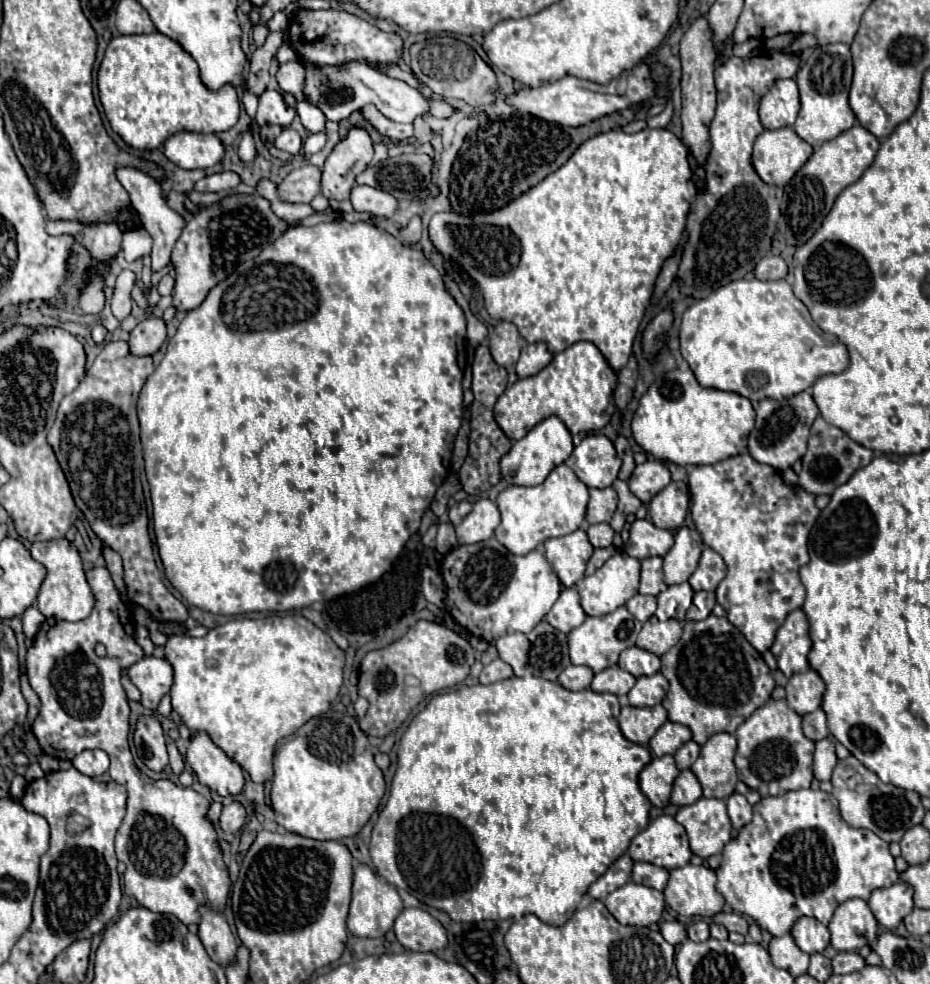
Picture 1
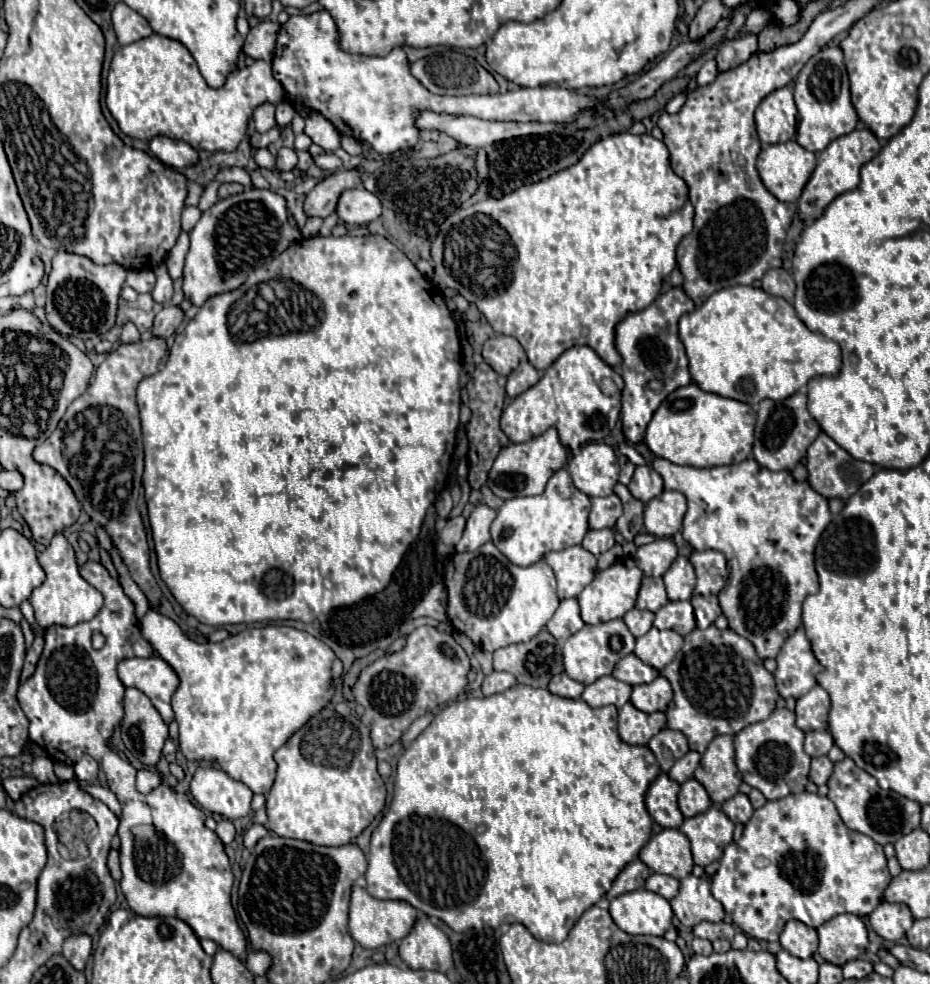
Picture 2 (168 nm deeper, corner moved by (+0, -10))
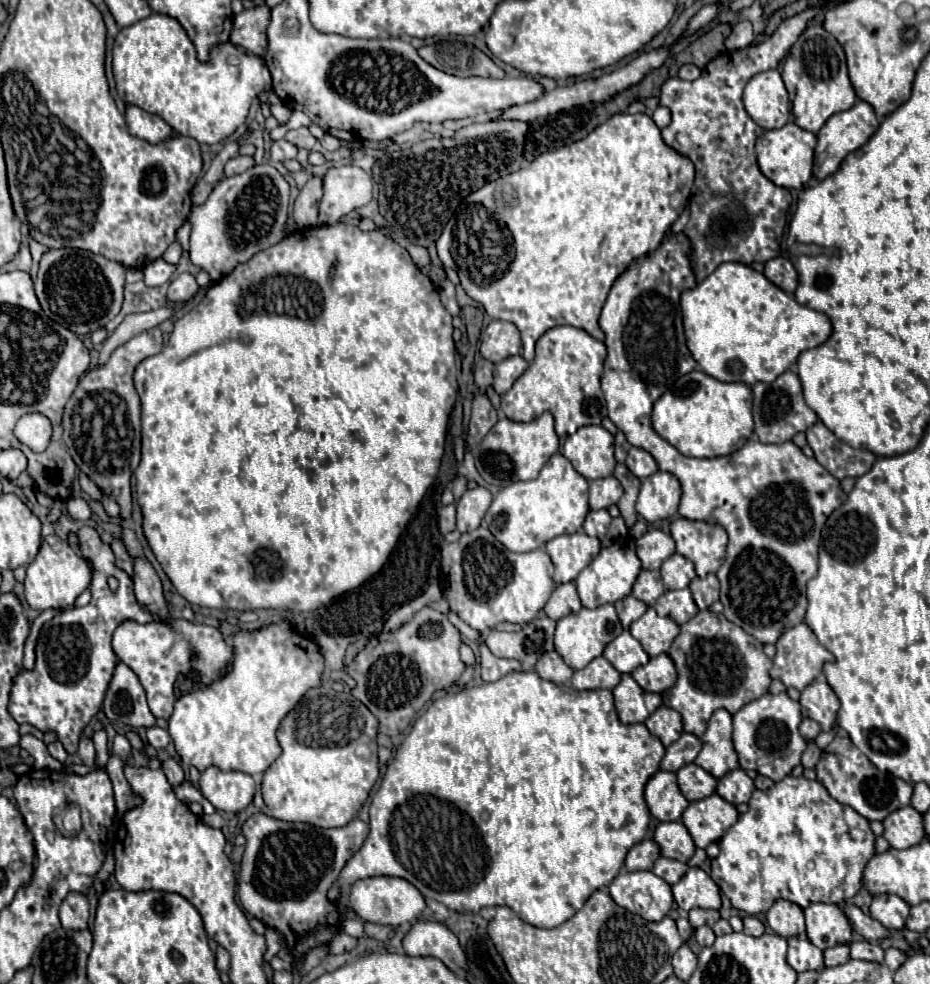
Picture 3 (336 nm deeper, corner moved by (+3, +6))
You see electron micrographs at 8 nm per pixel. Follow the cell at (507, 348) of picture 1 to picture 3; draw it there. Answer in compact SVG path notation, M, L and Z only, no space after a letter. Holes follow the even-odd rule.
M491 320L489 326L483 330L481 356L497 364L515 354L521 354L521 338L515 324L503 320Z

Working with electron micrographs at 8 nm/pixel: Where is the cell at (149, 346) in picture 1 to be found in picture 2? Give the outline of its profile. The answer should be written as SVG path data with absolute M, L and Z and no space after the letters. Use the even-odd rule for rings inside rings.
M164 306L164 308L156 314L156 318L154 318L152 334L154 334L156 338L164 338L164 340L170 338L170 336L176 332L176 328L180 326L182 316L184 316L184 312L182 312L180 308L176 308L176 306Z

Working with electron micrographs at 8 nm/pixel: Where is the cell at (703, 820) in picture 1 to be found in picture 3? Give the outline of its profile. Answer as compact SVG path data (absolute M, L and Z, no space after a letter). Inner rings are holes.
M719 794L691 802L683 812L683 824L691 832L697 848L707 848L711 842L719 842L737 818L737 808Z

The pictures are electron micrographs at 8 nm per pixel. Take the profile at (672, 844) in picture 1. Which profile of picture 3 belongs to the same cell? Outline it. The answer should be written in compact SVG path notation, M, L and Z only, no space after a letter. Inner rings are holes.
M681 822L675 824L659 824L655 828L655 842L661 846L661 854L667 858L675 858L679 862L689 862L695 852L695 844L691 834Z

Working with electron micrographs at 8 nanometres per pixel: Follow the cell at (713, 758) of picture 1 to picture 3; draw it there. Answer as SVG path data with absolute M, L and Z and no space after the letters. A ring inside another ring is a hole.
M721 708L713 712L701 740L703 748L695 758L697 766L701 766L715 778L725 776L739 766L737 752L731 742L731 714L727 710Z

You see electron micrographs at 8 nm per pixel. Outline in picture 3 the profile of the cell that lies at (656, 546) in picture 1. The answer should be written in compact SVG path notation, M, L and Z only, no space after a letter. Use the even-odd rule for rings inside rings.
M649 530L637 540L637 556L645 570L659 570L671 554L675 554L675 542L661 530Z

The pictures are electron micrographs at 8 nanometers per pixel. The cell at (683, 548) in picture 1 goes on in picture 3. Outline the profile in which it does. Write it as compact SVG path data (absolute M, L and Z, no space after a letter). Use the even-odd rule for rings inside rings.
M673 554L671 558L667 558L661 566L661 578L667 590L679 590L679 588L687 588L689 582L695 578L695 568L691 564L691 560Z

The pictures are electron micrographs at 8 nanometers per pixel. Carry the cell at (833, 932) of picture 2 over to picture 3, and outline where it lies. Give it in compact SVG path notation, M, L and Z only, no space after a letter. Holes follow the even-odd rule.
M809 904L805 910L809 940L825 950L851 940L851 924L837 904Z

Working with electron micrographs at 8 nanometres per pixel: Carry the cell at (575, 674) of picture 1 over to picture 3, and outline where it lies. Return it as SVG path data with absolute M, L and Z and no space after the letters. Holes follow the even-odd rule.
M545 652L537 660L535 670L543 680L551 680L557 684L567 684L573 676L573 670L563 662L563 658L557 652Z

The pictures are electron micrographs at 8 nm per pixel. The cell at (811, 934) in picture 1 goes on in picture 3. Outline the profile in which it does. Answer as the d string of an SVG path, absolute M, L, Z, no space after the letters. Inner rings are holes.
M777 900L765 914L767 924L773 932L777 932L783 938L789 936L803 936L805 934L805 920L803 910L789 902L789 900Z

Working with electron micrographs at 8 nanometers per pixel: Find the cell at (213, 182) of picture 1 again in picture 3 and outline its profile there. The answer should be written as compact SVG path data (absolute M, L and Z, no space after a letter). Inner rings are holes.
M235 156L235 158L231 158L231 160L225 164L223 178L229 178L229 176L235 176L235 174L241 174L241 172L245 172L245 170L251 168L251 166L255 166L253 156Z

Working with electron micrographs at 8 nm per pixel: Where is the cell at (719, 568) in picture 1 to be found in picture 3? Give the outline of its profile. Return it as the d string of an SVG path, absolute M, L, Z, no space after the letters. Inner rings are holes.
M679 516L671 522L669 530L677 544L677 554L689 558L695 564L699 578L719 570L727 548L727 532L723 526Z

